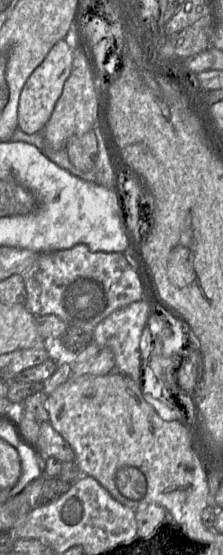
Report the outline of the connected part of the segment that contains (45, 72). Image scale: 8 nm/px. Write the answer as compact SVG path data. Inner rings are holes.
M65 39L59 40L27 79L18 105L18 127L26 134L41 132L49 121L55 104L62 94L64 84L71 74L73 58L72 44L68 44Z

